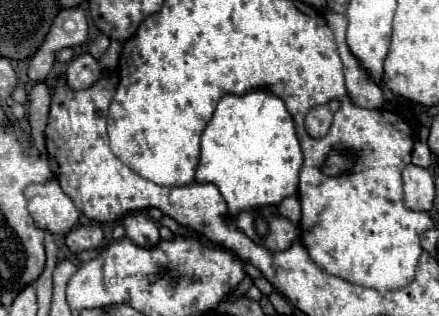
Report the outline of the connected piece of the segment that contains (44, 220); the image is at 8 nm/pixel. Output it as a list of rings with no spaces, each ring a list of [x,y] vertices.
[[[57,181],[29,185],[25,193],[29,201],[29,213],[35,219],[35,225],[39,225],[41,229],[47,229],[51,233],[67,233],[75,225],[79,225],[81,213],[61,191]]]

